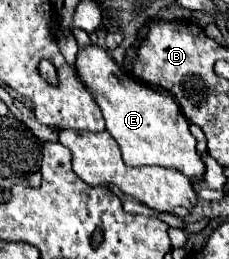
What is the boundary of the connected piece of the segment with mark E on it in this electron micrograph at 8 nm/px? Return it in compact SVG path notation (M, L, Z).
M93 44L77 54L77 70L85 88L99 104L107 132L117 140L127 166L175 168L191 182L203 178L203 160L195 150L195 138L189 132L189 122L171 96L137 84L103 48Z

